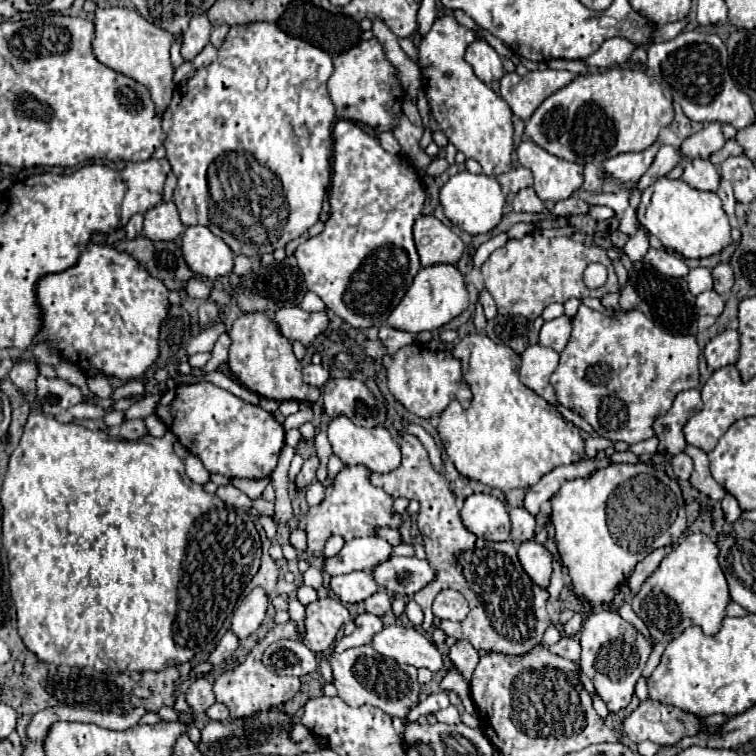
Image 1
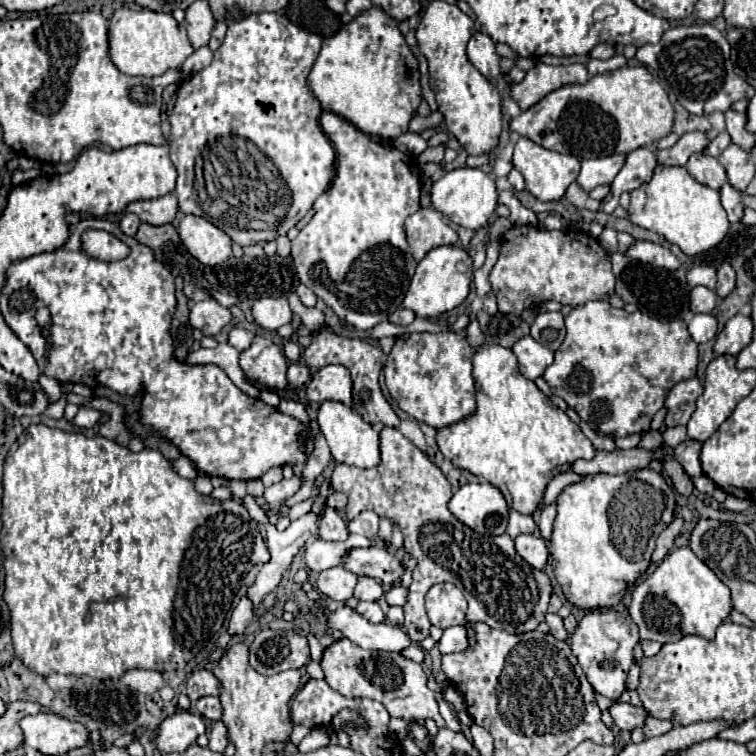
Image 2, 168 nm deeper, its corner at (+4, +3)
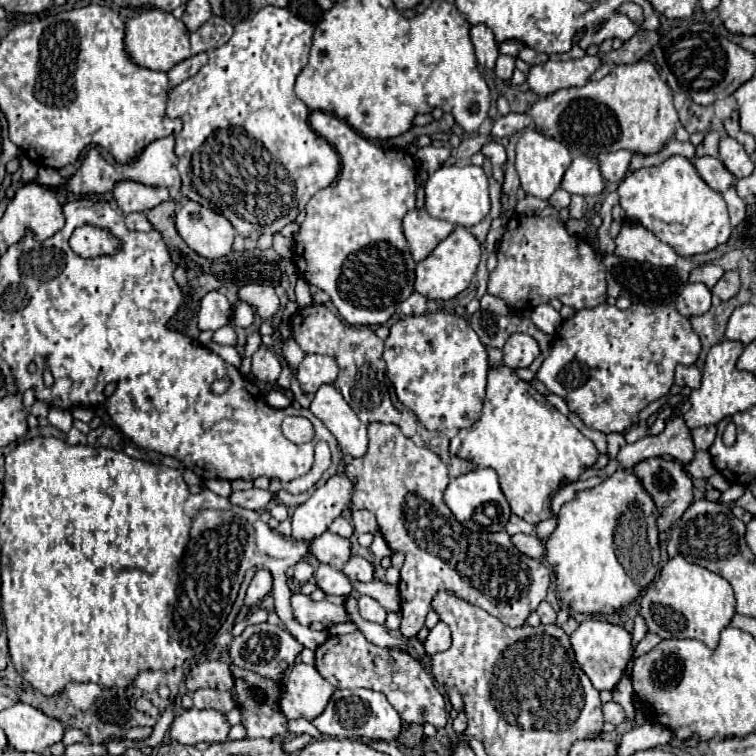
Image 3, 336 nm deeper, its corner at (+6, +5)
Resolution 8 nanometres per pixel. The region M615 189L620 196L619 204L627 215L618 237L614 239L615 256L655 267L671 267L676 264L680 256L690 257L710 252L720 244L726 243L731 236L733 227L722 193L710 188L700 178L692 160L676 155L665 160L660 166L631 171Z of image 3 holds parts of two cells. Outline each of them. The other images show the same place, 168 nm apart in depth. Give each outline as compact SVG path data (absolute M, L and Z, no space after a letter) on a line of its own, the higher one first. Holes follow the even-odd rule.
M676 155L660 166L631 171L615 189L620 196L619 204L626 212L626 220L651 230L661 242L672 246L678 257L710 252L731 236L733 227L722 193L700 178L692 160Z
M632 220L623 221L614 242L616 242L613 253L615 256L655 267L674 266L679 258L672 246L661 242L651 230Z

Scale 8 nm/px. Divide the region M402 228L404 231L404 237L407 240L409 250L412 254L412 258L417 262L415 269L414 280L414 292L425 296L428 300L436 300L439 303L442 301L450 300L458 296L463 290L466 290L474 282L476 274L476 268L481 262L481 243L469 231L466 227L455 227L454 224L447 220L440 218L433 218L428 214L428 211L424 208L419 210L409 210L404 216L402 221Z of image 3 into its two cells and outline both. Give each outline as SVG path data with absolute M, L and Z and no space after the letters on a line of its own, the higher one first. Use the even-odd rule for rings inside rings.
M424 207L421 210L409 210L403 218L402 228L412 258L420 262L452 234L455 225L447 220L433 218Z
M455 227L448 238L442 240L431 254L417 262L415 269L414 292L425 296L428 300L439 303L450 300L466 290L474 282L476 268L481 262L481 243L466 227Z

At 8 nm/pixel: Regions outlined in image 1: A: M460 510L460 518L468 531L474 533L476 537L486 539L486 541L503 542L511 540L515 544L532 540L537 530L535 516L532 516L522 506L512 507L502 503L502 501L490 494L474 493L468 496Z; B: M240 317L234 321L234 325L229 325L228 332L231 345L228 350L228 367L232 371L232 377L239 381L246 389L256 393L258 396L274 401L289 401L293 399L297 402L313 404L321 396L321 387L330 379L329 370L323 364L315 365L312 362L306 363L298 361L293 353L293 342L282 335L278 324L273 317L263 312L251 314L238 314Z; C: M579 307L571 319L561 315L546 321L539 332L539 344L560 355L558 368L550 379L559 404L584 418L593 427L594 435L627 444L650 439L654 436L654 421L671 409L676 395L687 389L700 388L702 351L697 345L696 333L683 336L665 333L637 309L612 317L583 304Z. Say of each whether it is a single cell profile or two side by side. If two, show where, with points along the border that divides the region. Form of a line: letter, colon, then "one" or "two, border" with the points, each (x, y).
A: two, border (508, 507), (507, 513), (510, 519), (509, 539)
B: two, border (304, 363), (301, 371), (302, 378), (308, 384), (320, 388)
C: two, border (571, 319), (570, 336), (559, 354)

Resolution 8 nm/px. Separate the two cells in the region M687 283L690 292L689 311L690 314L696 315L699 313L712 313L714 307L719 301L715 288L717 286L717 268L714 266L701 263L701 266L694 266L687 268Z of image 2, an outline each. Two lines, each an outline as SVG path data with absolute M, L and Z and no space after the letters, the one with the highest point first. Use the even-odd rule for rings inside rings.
M701 263L701 266L687 268L687 283L689 289L695 286L706 286L710 290L715 291L717 286L717 268L714 266Z
M695 286L691 288L689 298L690 314L712 313L719 301L716 291L706 288L706 286Z

